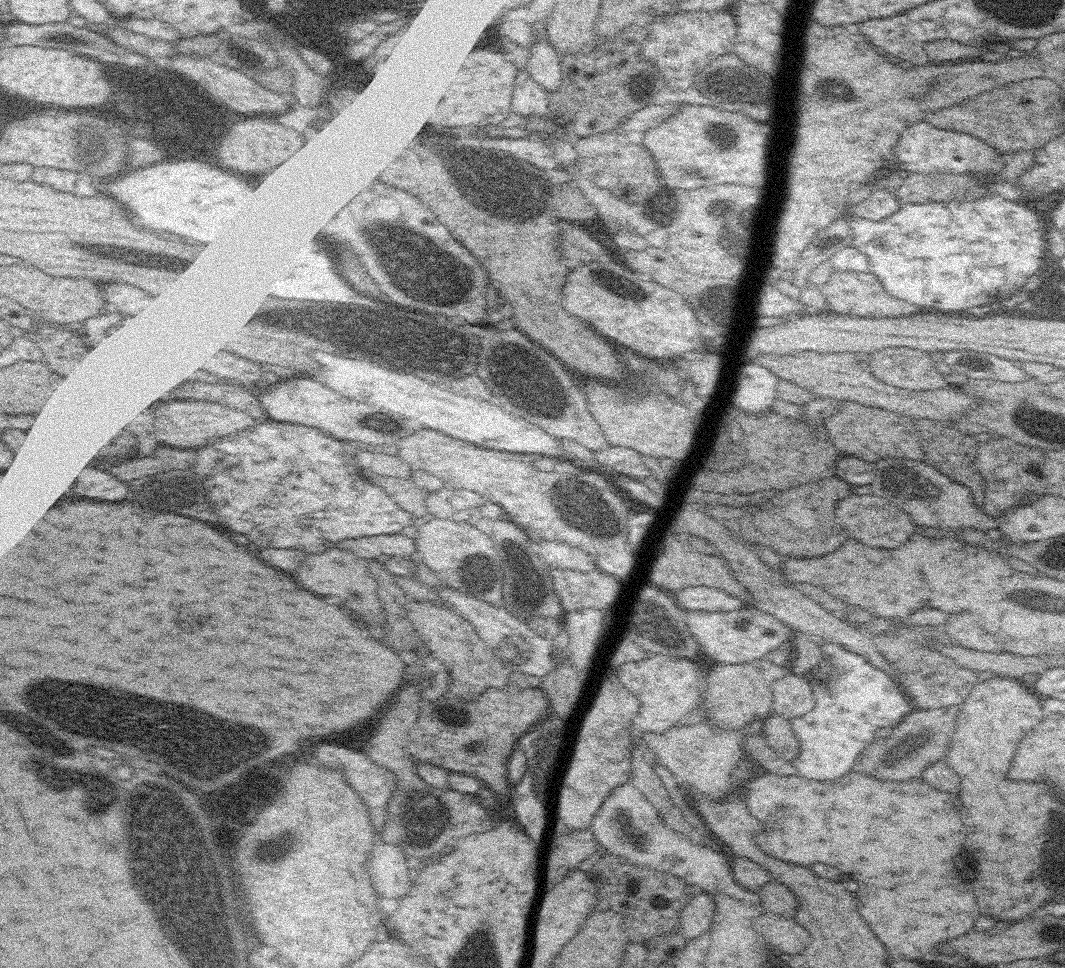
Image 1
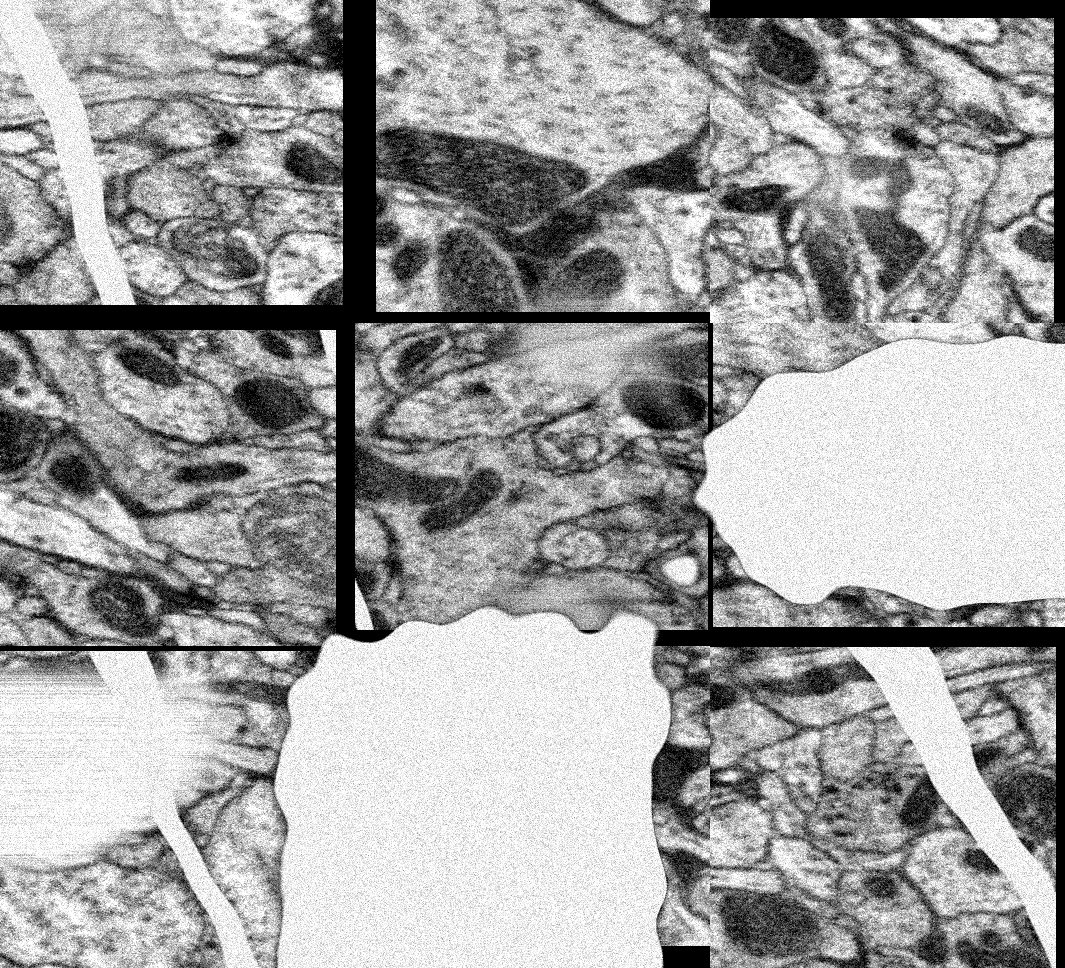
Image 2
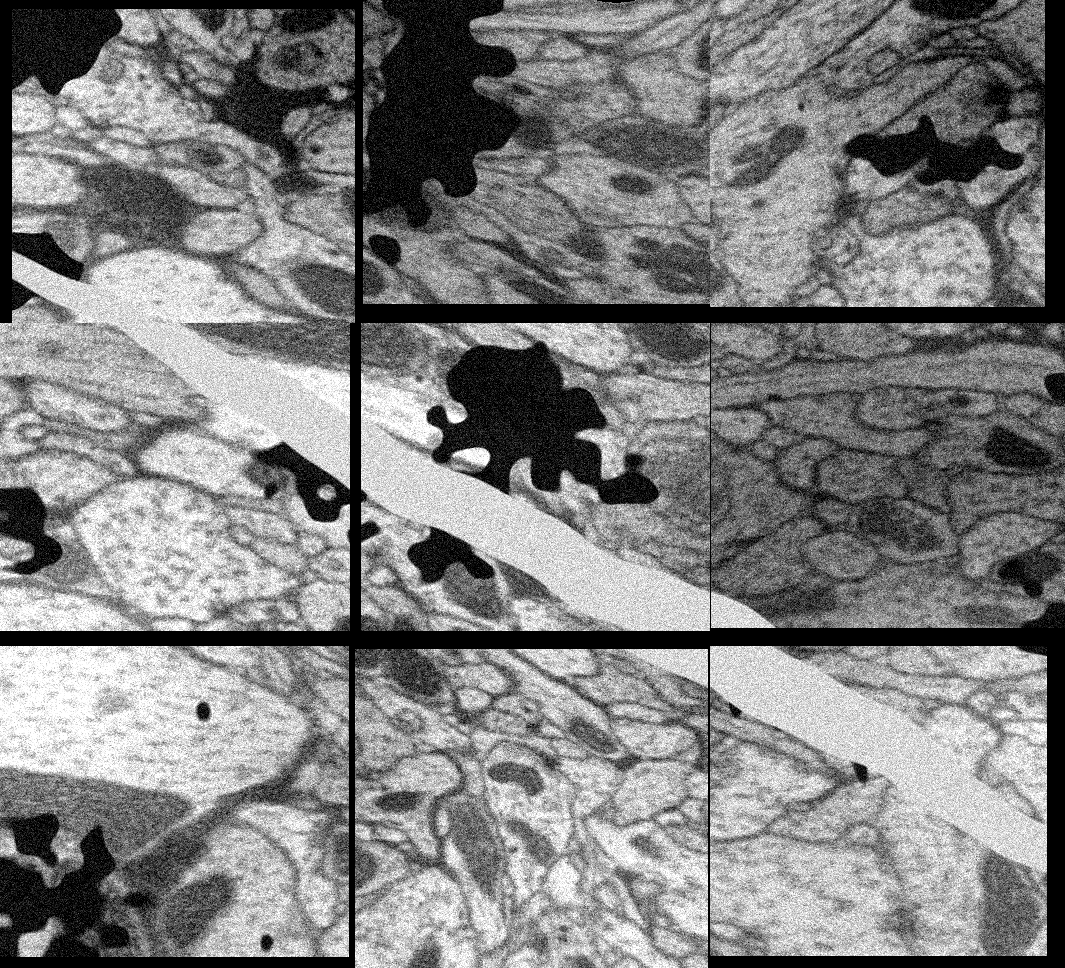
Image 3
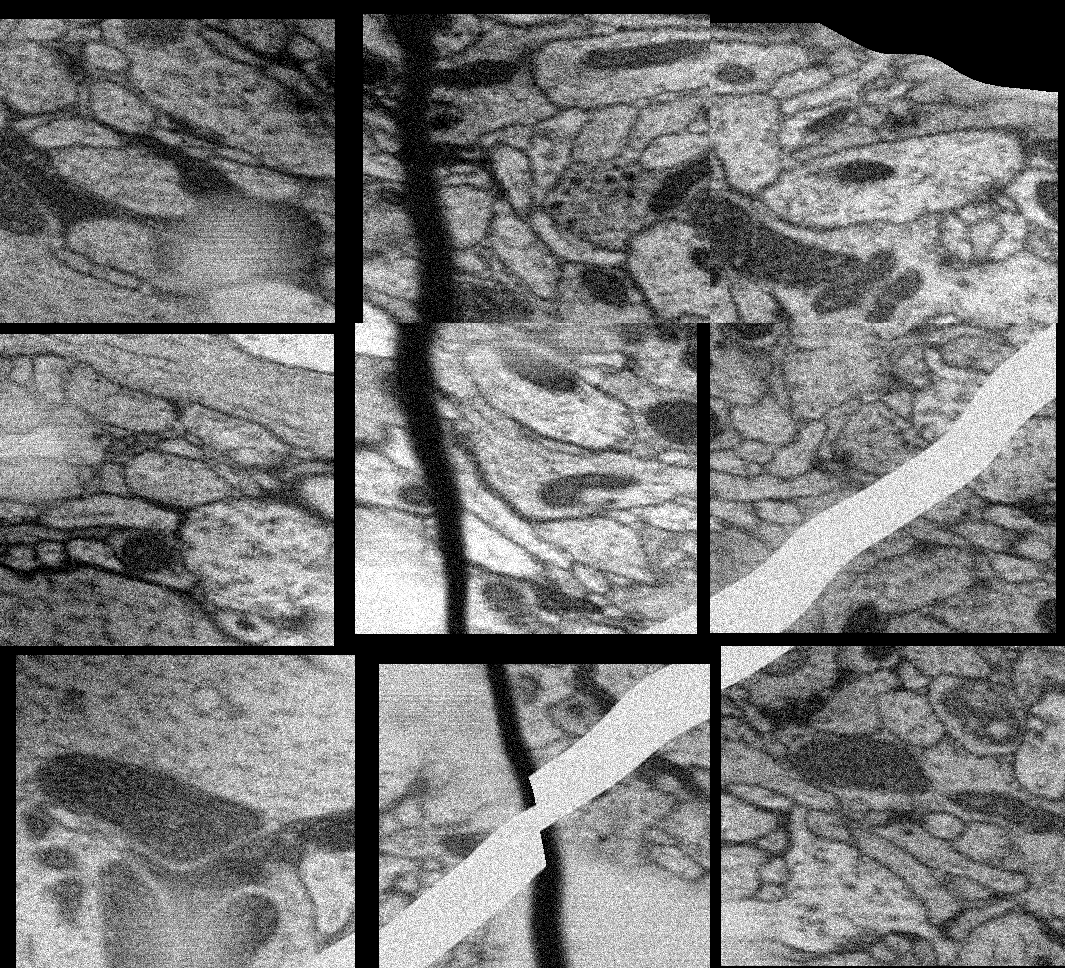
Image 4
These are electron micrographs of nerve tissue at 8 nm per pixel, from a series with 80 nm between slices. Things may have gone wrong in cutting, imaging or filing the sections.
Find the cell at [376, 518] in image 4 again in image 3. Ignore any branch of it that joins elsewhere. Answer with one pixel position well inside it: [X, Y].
[279, 528]

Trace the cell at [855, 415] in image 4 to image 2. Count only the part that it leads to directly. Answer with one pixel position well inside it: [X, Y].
[138, 38]

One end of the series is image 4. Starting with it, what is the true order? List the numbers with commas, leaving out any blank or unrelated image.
4, 2, 3, 1

